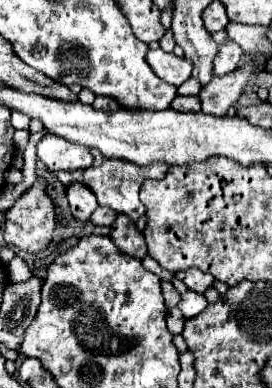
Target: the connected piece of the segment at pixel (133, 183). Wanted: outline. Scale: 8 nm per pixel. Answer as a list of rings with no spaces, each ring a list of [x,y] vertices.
[[[106,158],[102,160],[98,166],[90,166],[82,172],[58,172],[58,180],[64,184],[64,186],[70,186],[74,182],[80,182],[84,186],[88,186],[96,198],[98,198],[98,204],[100,206],[108,206],[108,208],[114,208],[118,214],[126,214],[130,216],[134,222],[146,212],[146,208],[142,206],[140,198],[138,198],[138,190],[142,186],[142,182],[146,178],[162,178],[164,172],[166,172],[166,164],[150,164],[150,166],[138,166],[138,164],[132,164],[132,162],[126,162],[126,160],[116,160],[116,158]]]

